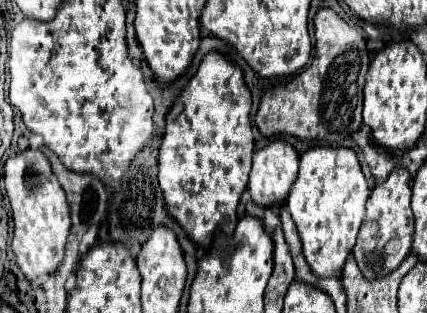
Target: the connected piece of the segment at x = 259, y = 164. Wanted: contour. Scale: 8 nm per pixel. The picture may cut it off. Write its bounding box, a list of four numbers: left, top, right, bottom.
[248,141,298,207]

